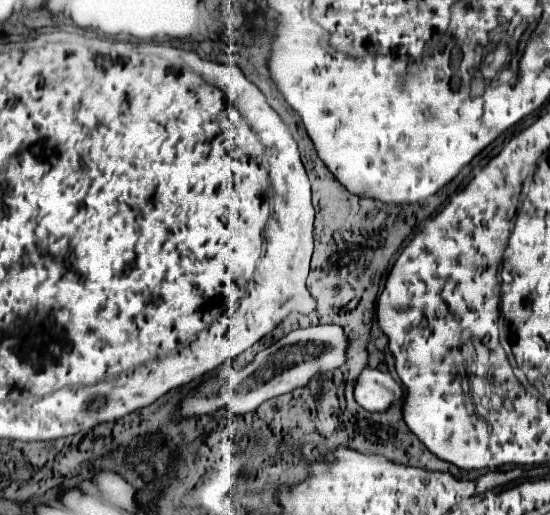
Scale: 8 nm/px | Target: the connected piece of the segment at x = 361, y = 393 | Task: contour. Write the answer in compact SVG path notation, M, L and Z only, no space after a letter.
M366 368L354 388L356 402L370 410L370 412L386 412L394 402L398 402L404 396L404 388L392 380L390 374L384 374L380 370Z

